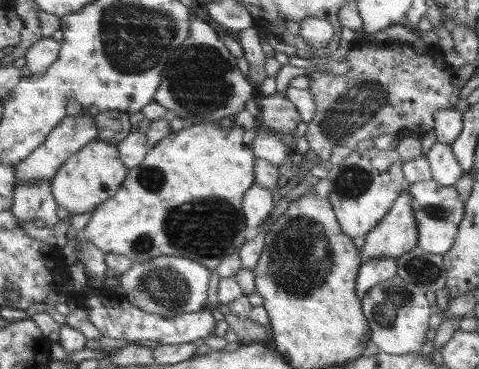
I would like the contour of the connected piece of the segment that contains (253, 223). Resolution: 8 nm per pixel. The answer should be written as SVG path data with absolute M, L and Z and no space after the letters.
M255 184L248 189L244 196L243 210L247 217L247 226L252 234L266 223L275 203L272 192L268 188Z

